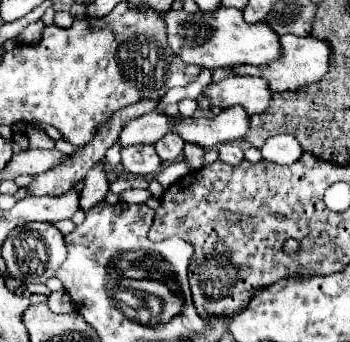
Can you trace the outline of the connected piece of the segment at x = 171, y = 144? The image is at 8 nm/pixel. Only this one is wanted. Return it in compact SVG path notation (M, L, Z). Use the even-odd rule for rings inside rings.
M168 134L168 136L160 138L154 146L156 146L158 156L160 156L164 162L174 162L174 160L178 160L180 154L182 154L184 140L180 140L180 136L172 136L172 134Z

